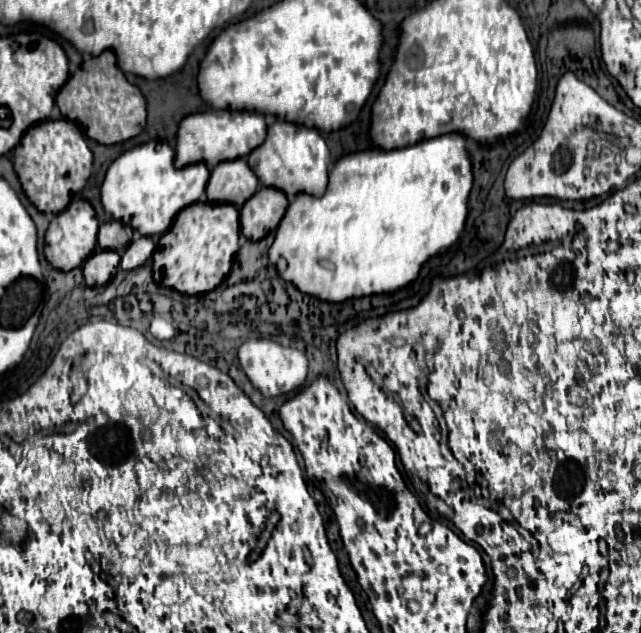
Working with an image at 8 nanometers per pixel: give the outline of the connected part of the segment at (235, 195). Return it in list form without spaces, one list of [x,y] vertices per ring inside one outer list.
[[[247,160],[217,164],[207,184],[207,198],[215,204],[243,204],[257,192],[259,180]]]

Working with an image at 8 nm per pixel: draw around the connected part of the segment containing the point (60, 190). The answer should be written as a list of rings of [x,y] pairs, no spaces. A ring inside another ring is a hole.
[[[59,118],[31,126],[25,132],[21,144],[15,148],[13,164],[23,192],[37,206],[37,210],[59,214],[63,212],[63,208],[67,208],[71,198],[85,186],[91,174],[93,154],[79,126],[65,118]]]

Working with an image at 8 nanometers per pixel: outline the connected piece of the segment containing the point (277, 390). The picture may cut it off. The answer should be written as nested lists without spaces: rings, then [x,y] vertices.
[[[253,338],[241,344],[239,348],[239,364],[251,384],[263,394],[263,396],[283,396],[293,390],[297,390],[308,374],[308,360],[301,350],[295,348],[285,348],[273,340],[263,340],[263,338]]]

